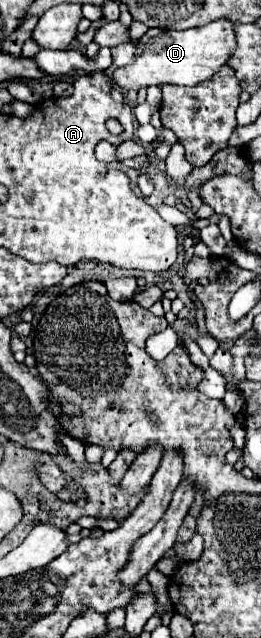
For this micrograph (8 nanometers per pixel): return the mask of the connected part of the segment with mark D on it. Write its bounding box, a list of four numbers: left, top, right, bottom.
[112,20,234,90]

